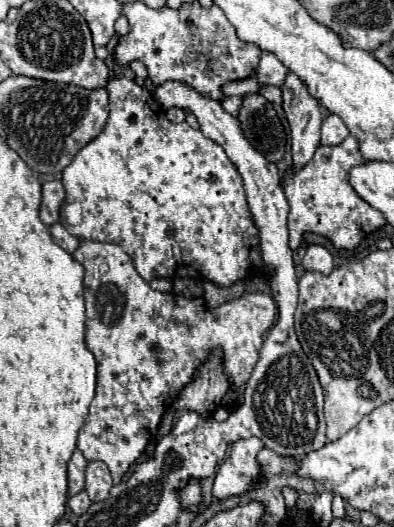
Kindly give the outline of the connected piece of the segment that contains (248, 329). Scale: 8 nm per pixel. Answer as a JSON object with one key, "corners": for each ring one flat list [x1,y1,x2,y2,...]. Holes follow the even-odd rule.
{"corners":[[82,241,74,251,74,259,78,259,86,269,86,343,98,361,96,395,90,403,90,415,80,429,78,449,88,461,104,461,112,473,114,483,118,485,130,465,134,465,144,453,150,437,156,433,166,409,166,401,172,401,180,393,180,389,194,379,196,369,210,359,210,353,214,349,222,349,224,353,222,369,228,375,232,389,240,389,248,383,258,361,258,351,264,343,264,335,274,325,276,303,270,295,264,293,244,293,238,299,226,301,218,309,210,309,203,297,186,298,154,290,148,285,148,281,144,281,136,273,134,263,124,253,124,249,112,243],[102,265,106,265,104,273,100,271]]}

